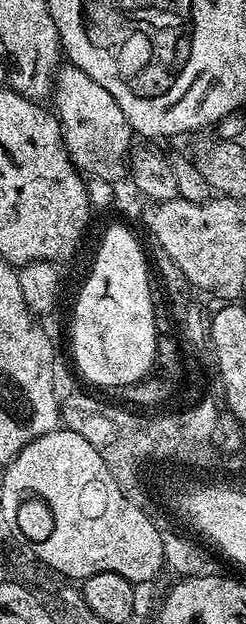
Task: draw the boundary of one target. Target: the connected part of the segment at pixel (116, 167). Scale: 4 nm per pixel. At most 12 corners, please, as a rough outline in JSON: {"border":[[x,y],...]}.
{"border":[[68,63],[51,94],[65,149],[120,182],[135,134],[119,103]]}

